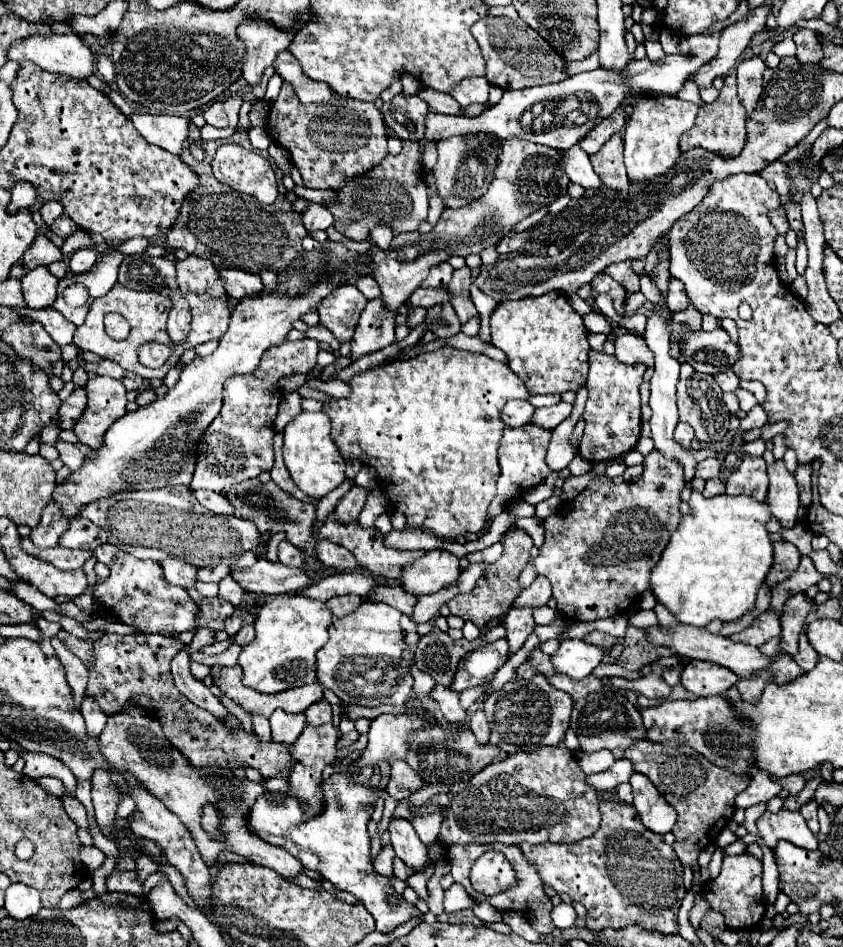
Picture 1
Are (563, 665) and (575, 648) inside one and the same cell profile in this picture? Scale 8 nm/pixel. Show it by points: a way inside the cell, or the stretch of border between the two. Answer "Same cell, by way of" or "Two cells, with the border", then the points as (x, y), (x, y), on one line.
Same cell, by way of (571, 657)

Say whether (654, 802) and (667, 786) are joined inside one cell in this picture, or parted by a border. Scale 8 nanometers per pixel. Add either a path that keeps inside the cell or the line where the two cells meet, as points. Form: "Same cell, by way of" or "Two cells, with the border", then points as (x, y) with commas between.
Two cells, with the border (634, 772), (646, 775), (653, 782), (657, 791), (667, 800), (667, 803), (672, 805), (675, 811), (677, 811), (678, 817), (671, 832)

